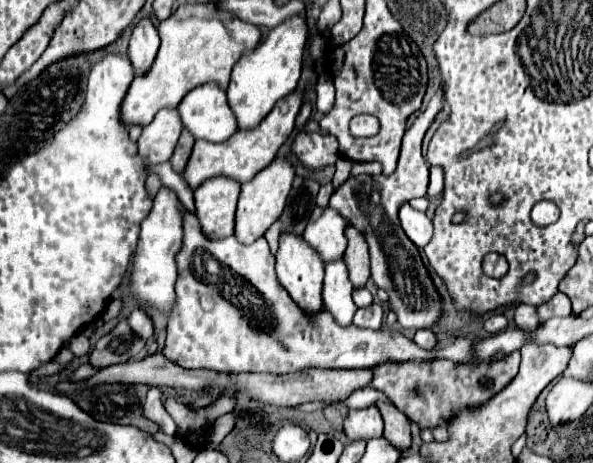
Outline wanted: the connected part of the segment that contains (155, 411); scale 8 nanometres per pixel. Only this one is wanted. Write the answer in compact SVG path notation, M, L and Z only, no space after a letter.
M149 388L149 394L143 402L143 416L159 426L159 430L167 436L173 436L177 432L177 424L163 408L163 394L157 388Z

